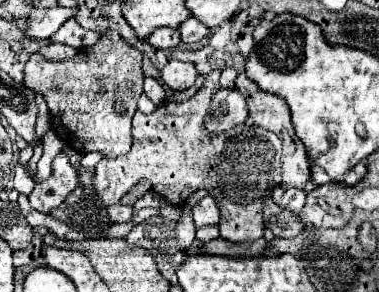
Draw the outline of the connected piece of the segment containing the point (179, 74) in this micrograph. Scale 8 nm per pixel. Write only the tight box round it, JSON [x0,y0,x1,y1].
[161,60,197,90]

